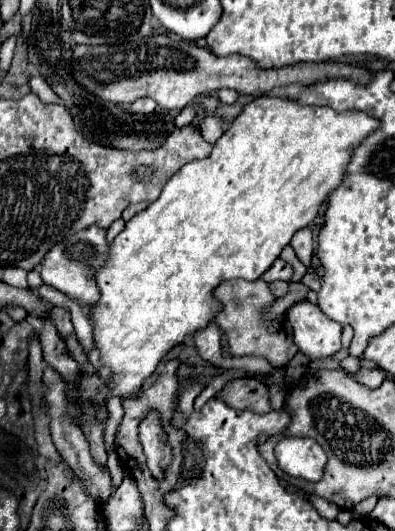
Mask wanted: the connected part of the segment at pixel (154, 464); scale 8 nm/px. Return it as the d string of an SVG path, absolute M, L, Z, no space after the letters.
M151 412L141 422L141 444L145 448L149 470L157 480L161 480L163 470L171 462L171 446L167 442L167 434L161 428L161 418L157 412Z

